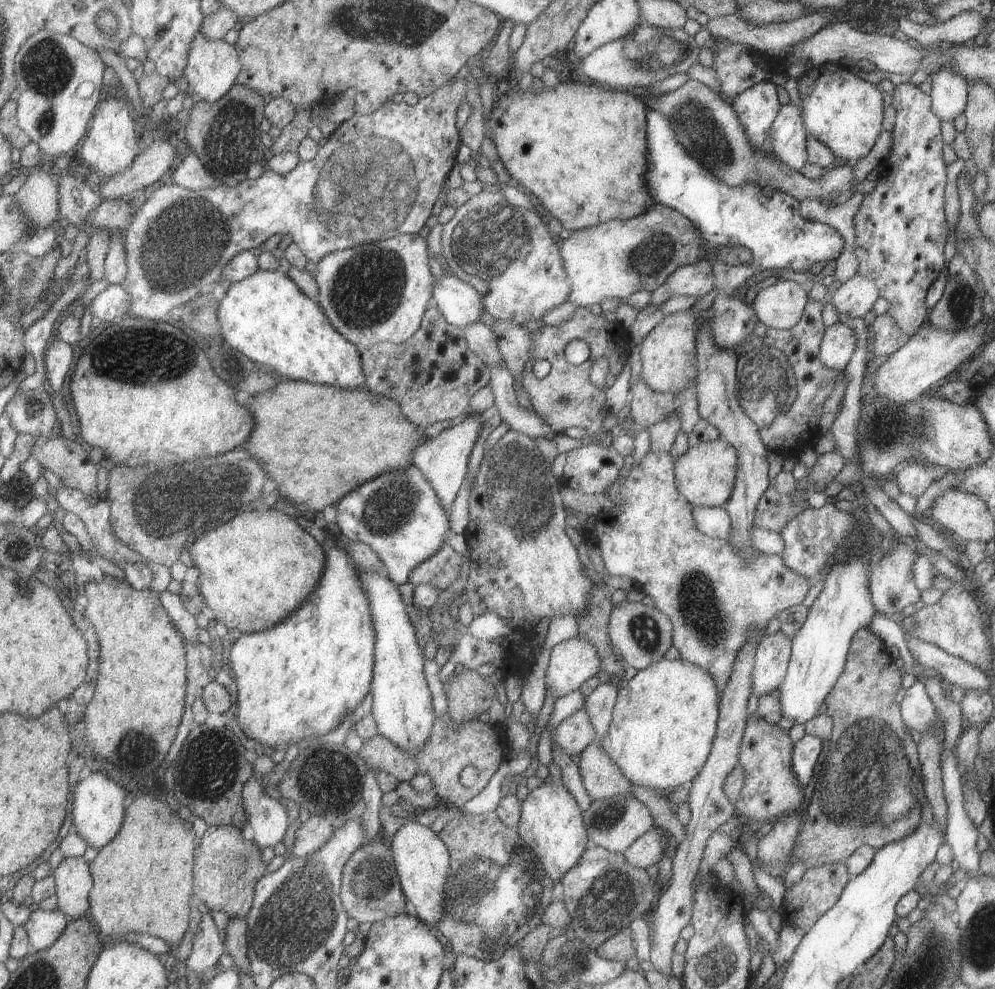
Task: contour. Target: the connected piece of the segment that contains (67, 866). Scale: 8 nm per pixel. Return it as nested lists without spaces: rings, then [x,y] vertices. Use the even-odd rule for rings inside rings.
[[[64,858],[54,871],[58,908],[70,920],[88,916],[90,894],[94,888],[94,878],[90,864],[81,858]]]

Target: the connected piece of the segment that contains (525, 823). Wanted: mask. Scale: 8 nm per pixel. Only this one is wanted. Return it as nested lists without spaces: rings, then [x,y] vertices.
[[[548,776],[527,798],[520,802],[520,820],[517,832],[521,842],[533,852],[541,864],[545,878],[553,884],[560,882],[570,868],[577,864],[585,851],[588,838],[581,818],[582,811],[573,796],[562,786],[561,782]]]

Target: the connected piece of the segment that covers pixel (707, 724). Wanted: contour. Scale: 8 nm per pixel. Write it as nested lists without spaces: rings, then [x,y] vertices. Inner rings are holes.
[[[683,659],[659,660],[639,670],[625,686],[618,688],[612,720],[605,737],[598,741],[599,748],[629,784],[666,794],[684,783],[692,783],[701,771],[715,737],[718,707],[717,686],[707,672]]]

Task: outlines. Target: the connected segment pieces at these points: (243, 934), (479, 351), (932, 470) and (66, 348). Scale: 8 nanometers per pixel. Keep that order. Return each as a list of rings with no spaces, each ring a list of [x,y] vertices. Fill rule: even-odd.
[[[230,918],[225,926],[224,951],[233,958],[238,968],[249,973],[249,960],[247,959],[247,926],[246,918]]]
[[[473,322],[469,326],[462,329],[463,338],[465,338],[466,346],[477,356],[487,367],[499,366],[504,363],[497,344],[495,344],[495,336],[491,334],[491,330],[482,323]]]
[[[909,462],[903,465],[903,469],[897,472],[897,487],[900,493],[910,494],[916,499],[925,489],[940,479],[948,470],[939,466],[919,464],[919,462]]]
[[[57,339],[51,344],[49,350],[45,354],[47,368],[47,388],[51,391],[61,392],[67,376],[71,372],[73,360],[75,360],[75,352],[73,347],[61,340]]]

